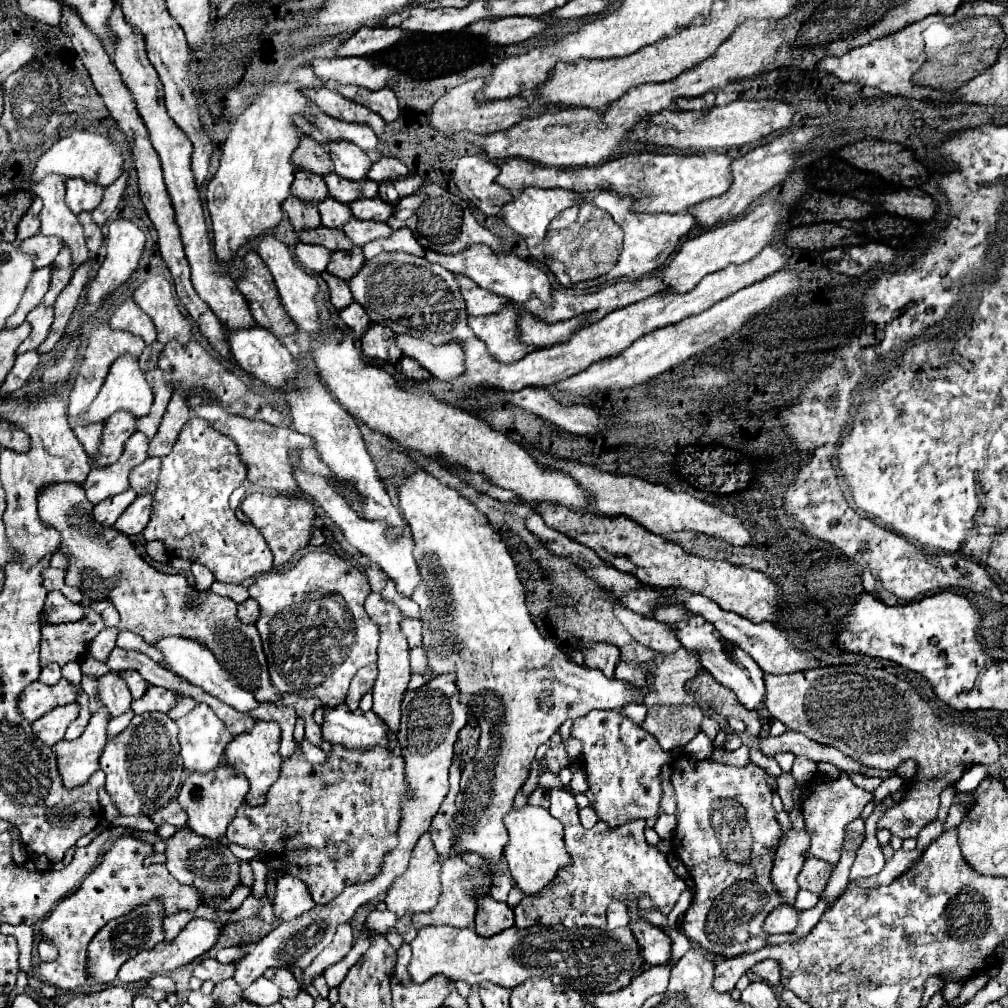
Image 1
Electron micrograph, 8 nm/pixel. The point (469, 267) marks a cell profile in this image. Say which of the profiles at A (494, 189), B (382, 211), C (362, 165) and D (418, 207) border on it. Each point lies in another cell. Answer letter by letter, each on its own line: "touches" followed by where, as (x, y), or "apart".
A: apart
B: apart
C: apart
D: touches (467, 247)

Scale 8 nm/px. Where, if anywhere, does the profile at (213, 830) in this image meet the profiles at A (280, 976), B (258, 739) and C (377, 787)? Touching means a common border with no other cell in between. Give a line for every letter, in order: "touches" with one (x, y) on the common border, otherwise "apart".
A: apart
B: touches (243, 775)
C: touches (233, 818)

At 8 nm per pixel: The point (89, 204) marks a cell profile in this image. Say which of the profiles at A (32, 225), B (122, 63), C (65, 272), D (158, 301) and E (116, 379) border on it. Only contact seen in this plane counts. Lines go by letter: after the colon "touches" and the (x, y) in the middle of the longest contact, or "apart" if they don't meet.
A: apart
B: apart
C: apart
D: apart
E: apart

